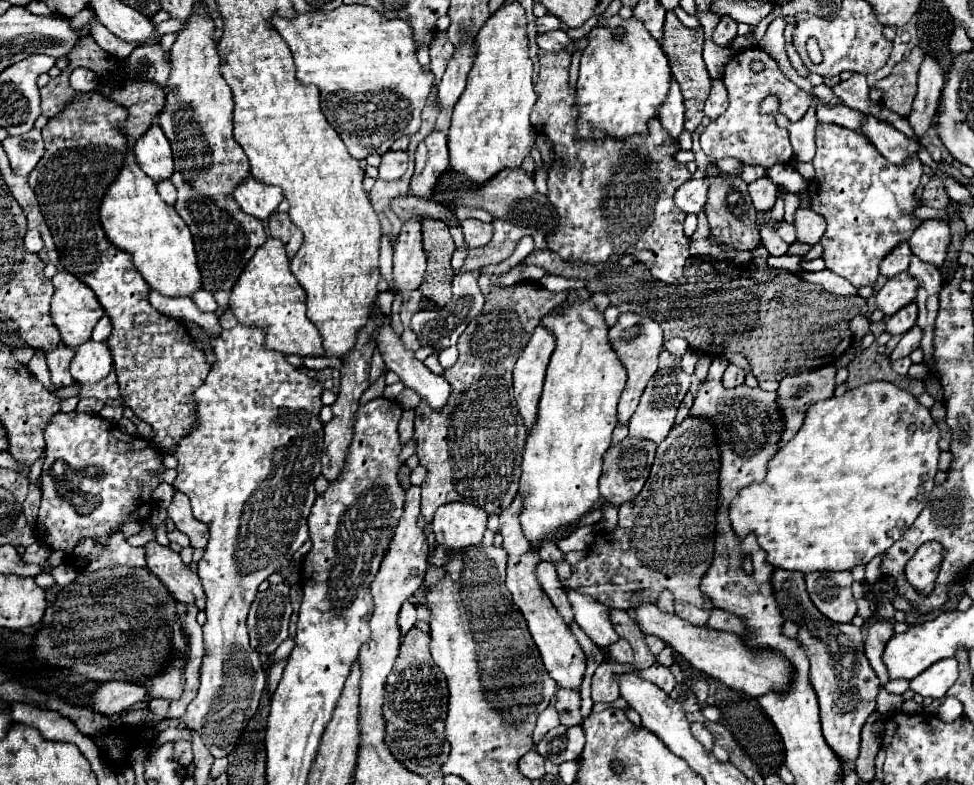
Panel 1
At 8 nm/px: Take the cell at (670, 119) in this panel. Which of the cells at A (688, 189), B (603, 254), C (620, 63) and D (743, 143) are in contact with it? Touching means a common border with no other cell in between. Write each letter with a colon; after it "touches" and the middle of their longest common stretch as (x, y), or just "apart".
A: apart
B: touches (664, 128)
C: touches (665, 96)
D: apart

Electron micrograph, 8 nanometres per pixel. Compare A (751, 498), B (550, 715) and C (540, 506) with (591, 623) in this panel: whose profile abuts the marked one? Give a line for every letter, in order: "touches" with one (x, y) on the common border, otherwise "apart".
A: apart
B: apart
C: apart

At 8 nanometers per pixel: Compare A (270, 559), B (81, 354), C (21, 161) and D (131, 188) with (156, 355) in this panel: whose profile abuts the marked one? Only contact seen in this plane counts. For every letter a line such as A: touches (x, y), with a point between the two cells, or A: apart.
A: touches (195, 410)
B: touches (112, 356)
C: touches (42, 155)
D: touches (106, 235)

